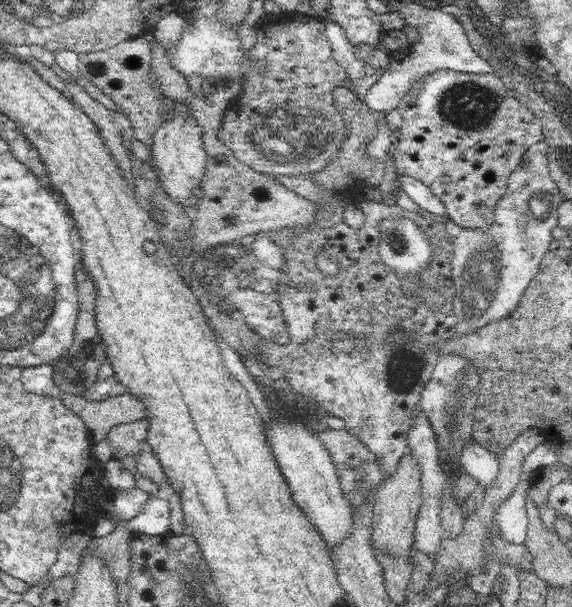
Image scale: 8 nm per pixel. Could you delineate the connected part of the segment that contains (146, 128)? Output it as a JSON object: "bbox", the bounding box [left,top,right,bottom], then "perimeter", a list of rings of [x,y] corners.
{"bbox":[78,35,165,150],"perimeter":[[[143,35],[128,38],[119,45],[113,46],[111,50],[79,53],[78,58],[80,74],[123,108],[123,113],[133,126],[130,135],[144,142],[151,150],[153,135],[163,122],[165,96],[159,88],[151,88],[151,78],[147,76],[152,70],[152,48],[149,42]]]}

